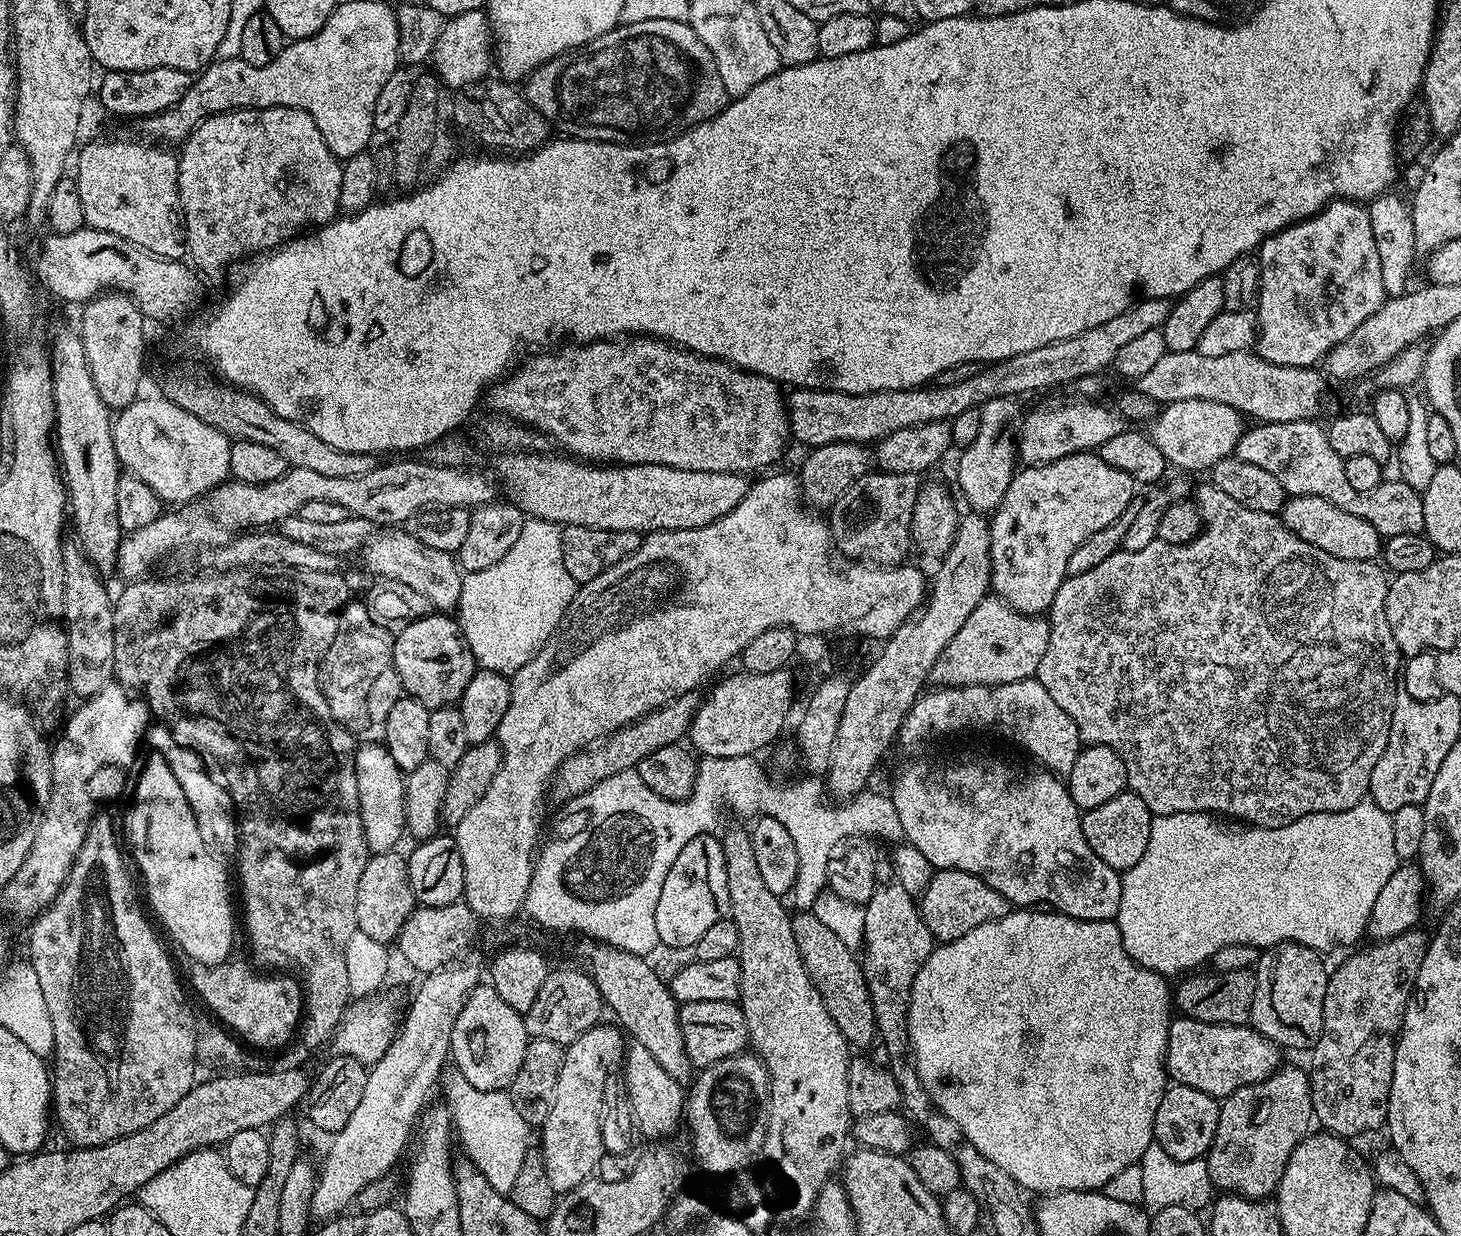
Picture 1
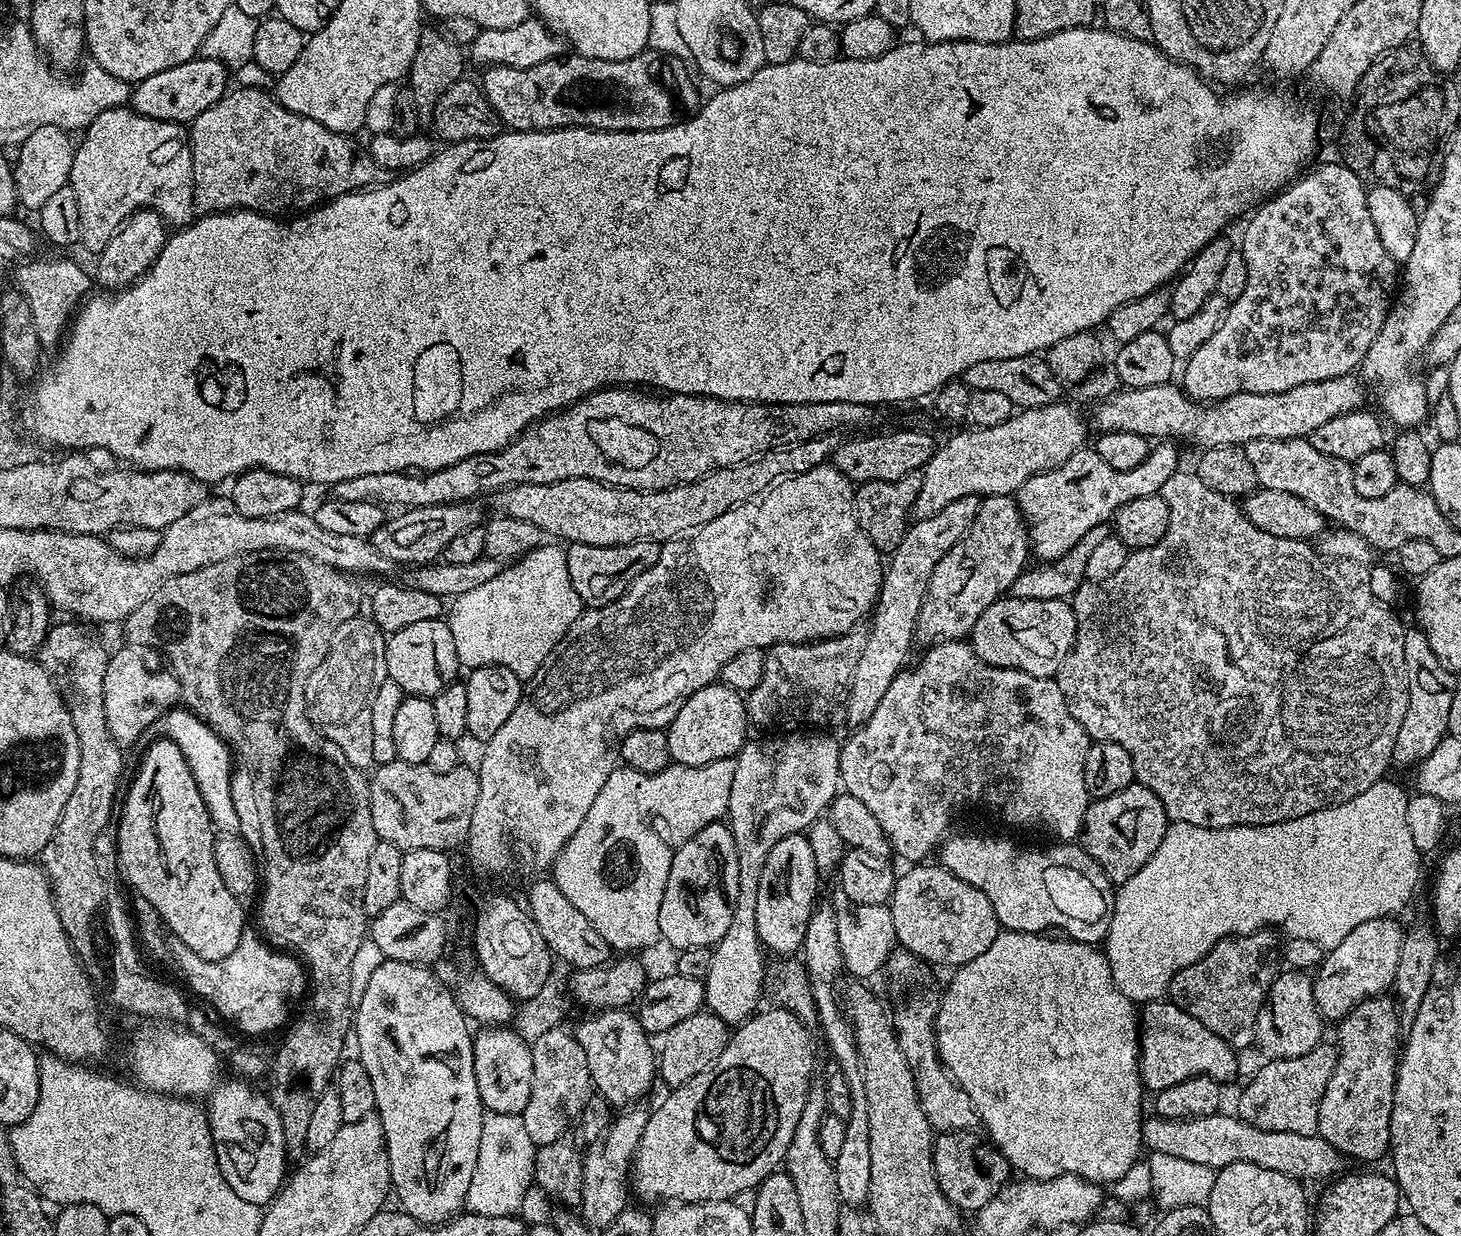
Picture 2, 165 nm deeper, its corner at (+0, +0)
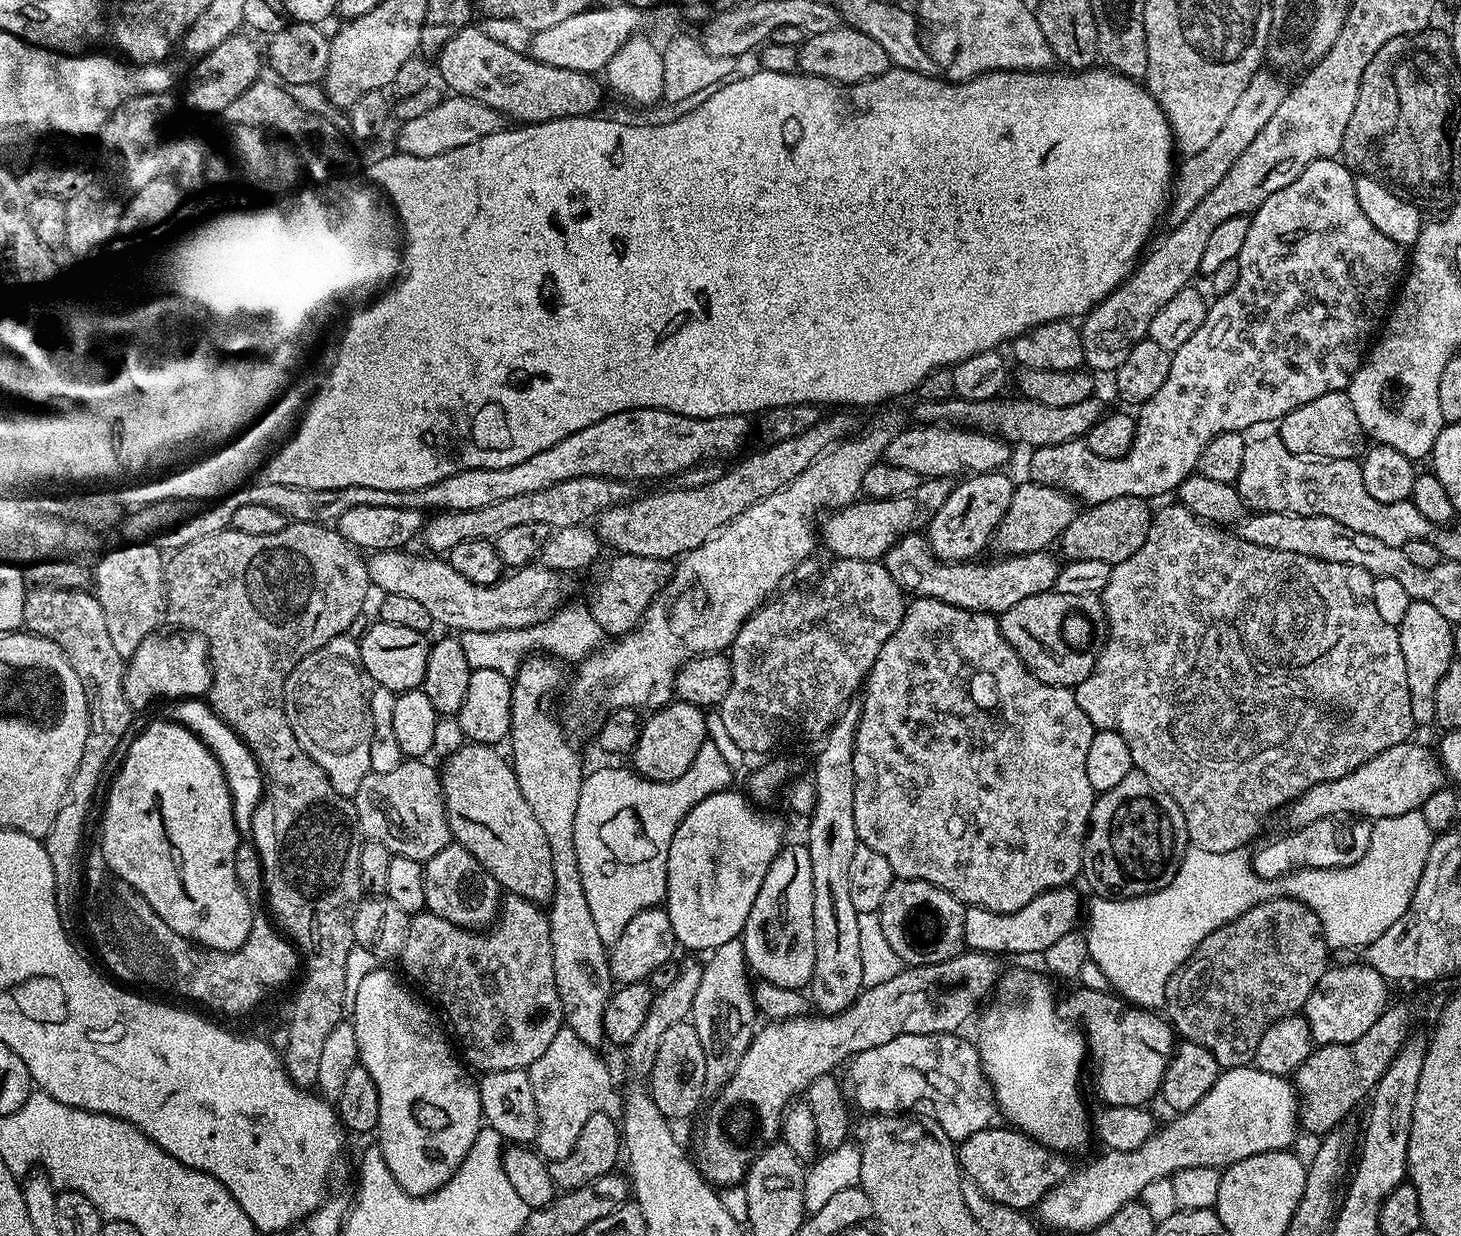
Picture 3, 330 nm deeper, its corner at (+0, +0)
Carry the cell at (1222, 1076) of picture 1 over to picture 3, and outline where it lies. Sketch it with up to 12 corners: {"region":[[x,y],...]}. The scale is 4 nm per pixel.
{"region":[[1077,987],[1081,1020],[1108,1106],[1157,1099],[1178,1044],[1171,1023],[1115,991]]}

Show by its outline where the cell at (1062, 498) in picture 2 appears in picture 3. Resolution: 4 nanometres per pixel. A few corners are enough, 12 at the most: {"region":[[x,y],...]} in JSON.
{"region":[[1315,160],[1250,216],[1234,290],[1134,446],[1037,448],[1085,505],[1175,493],[1223,432],[1352,381],[1406,256]]}

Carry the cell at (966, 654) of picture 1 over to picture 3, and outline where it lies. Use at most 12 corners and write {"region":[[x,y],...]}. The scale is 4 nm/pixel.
{"region":[[1034,594],[1000,633],[1043,684],[1092,673],[1099,595]]}

